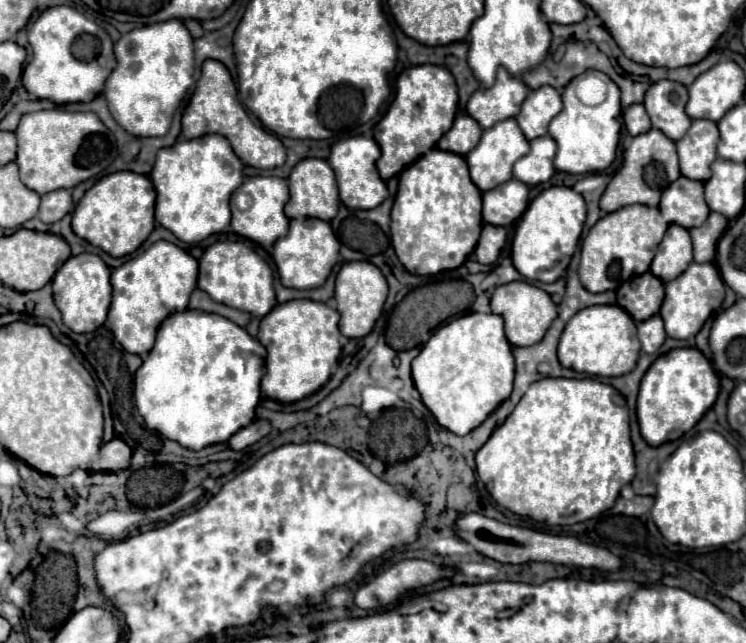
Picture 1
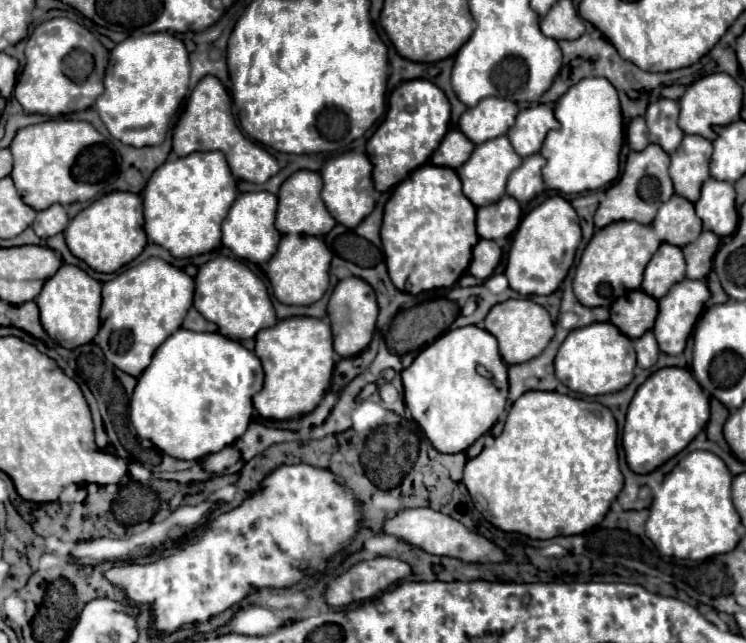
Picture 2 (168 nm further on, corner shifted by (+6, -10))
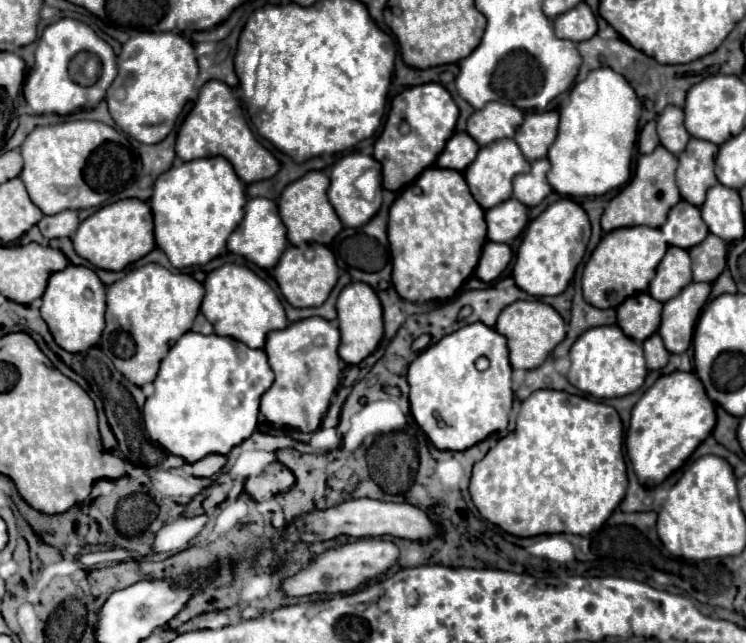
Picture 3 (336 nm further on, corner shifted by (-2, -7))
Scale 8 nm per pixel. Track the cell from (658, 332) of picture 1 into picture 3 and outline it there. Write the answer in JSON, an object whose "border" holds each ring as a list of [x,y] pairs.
{"border":[[[656,333],[656,335],[652,335],[652,337],[648,337],[648,339],[642,343],[642,347],[644,347],[646,365],[648,365],[648,369],[650,369],[650,371],[666,367],[670,353],[666,351],[666,347],[664,347],[664,343],[662,343],[662,339],[660,339],[660,335],[658,335],[658,333]]]}

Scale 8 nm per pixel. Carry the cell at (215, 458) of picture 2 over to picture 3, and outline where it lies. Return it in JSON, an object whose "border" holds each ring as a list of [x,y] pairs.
{"border":[[[208,455],[196,463],[192,463],[188,467],[188,471],[194,477],[212,477],[214,473],[218,473],[222,467],[226,465],[226,457],[224,455]]]}

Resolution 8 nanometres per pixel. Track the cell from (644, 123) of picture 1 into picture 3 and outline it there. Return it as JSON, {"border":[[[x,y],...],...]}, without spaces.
{"border":[[[648,121],[644,129],[640,131],[638,139],[638,151],[640,153],[652,153],[658,147],[658,133],[656,133],[656,121]]]}

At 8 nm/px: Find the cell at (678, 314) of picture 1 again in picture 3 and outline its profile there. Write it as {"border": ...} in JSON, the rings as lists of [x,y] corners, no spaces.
{"border":[[[690,283],[680,295],[664,303],[658,335],[664,339],[664,347],[668,347],[670,353],[684,353],[690,347],[696,319],[708,295],[710,283]]]}

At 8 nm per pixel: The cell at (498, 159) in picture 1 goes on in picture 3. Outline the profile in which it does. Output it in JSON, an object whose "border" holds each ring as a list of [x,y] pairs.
{"border":[[[500,139],[488,147],[482,147],[472,161],[472,165],[464,171],[464,179],[474,195],[474,199],[480,203],[482,209],[496,207],[496,203],[504,203],[504,199],[512,197],[512,181],[520,173],[528,173],[530,163],[524,159],[520,147],[516,147],[514,139]]]}

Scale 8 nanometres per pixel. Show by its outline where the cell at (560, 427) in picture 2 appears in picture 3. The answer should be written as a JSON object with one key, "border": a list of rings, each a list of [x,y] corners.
{"border":[[[534,391],[520,407],[512,433],[502,437],[486,457],[474,463],[470,497],[484,519],[516,537],[546,533],[590,535],[600,529],[610,513],[620,505],[628,487],[622,453],[622,421],[614,407],[570,395],[566,391]]]}

